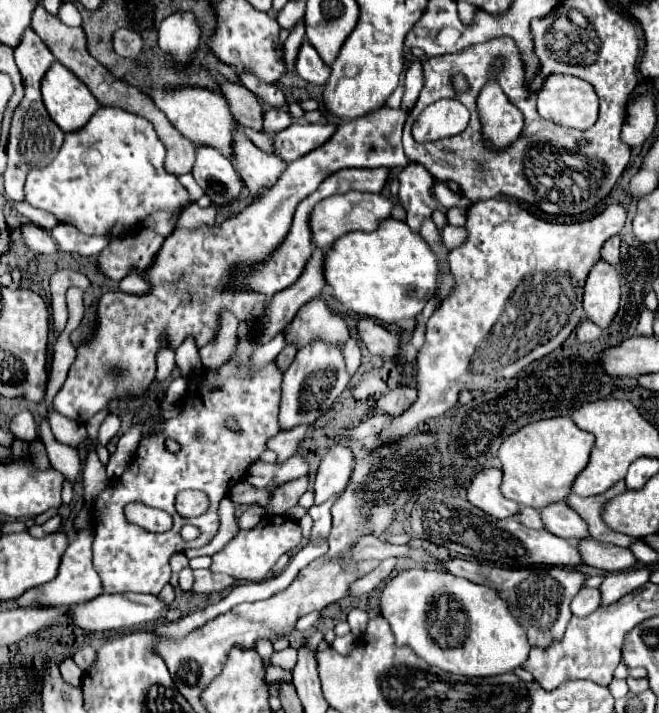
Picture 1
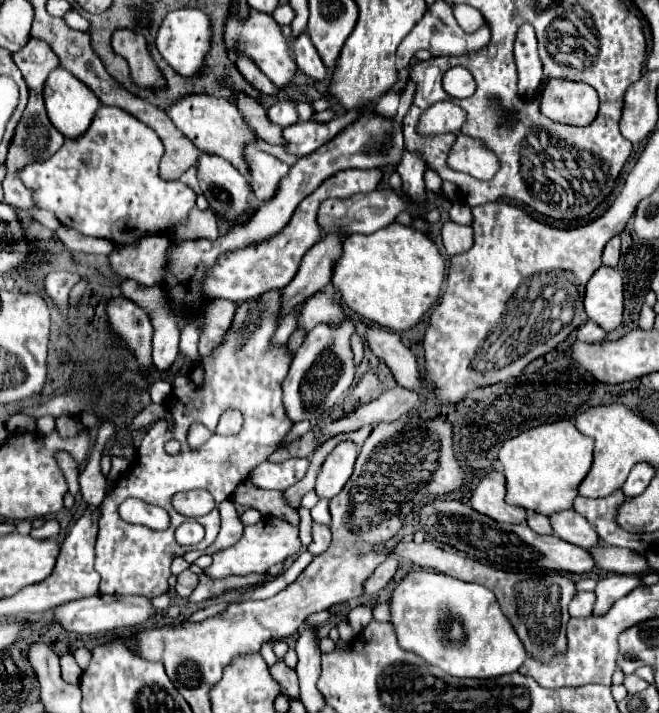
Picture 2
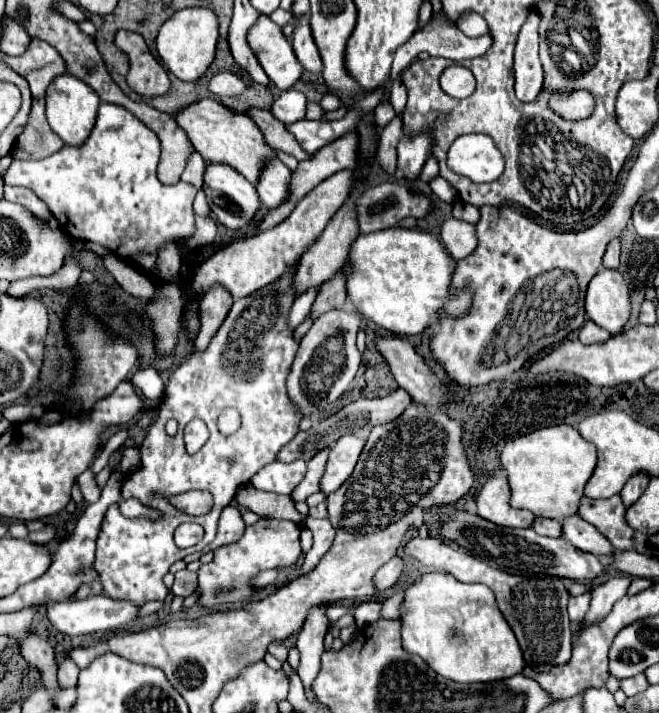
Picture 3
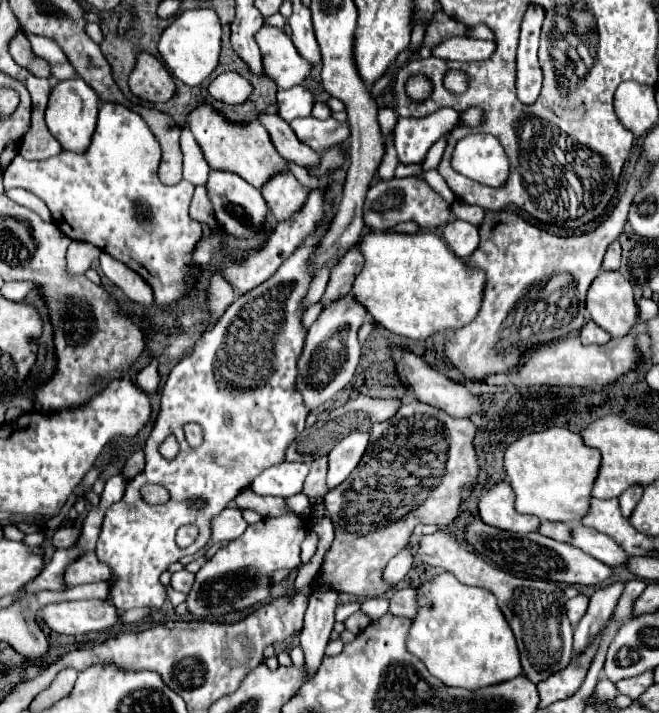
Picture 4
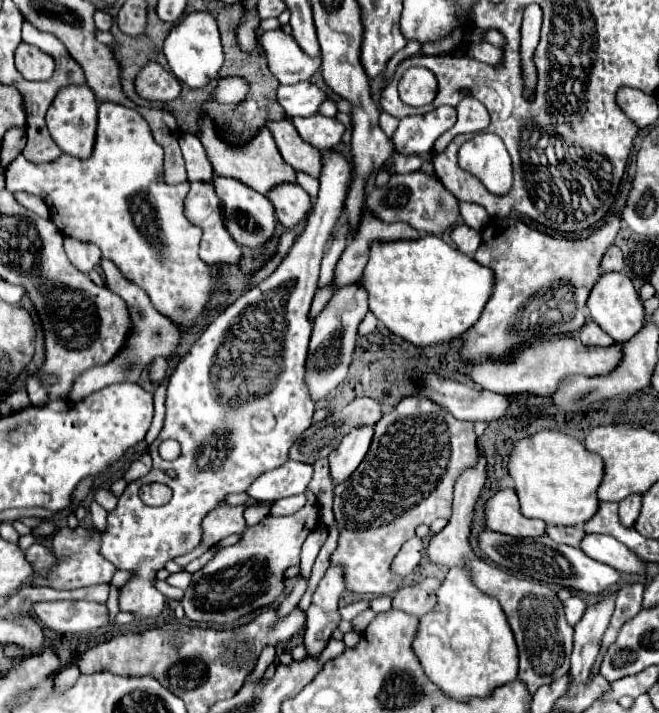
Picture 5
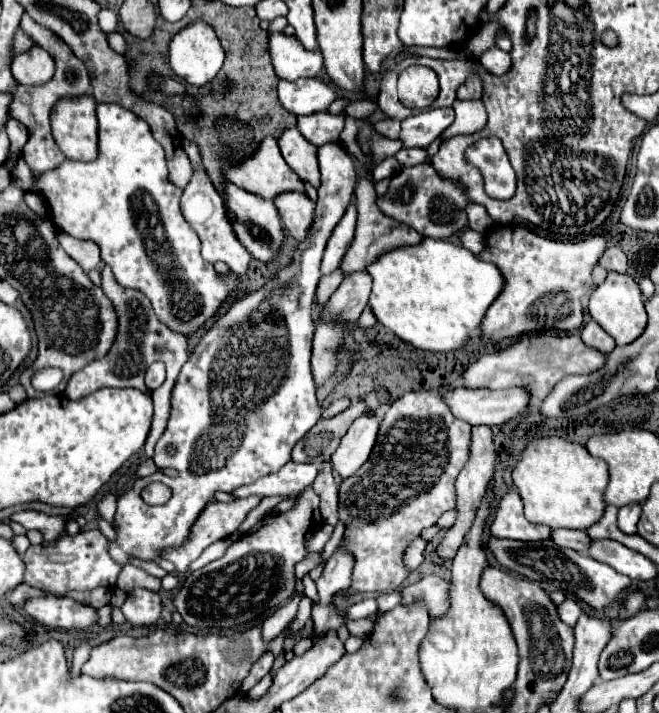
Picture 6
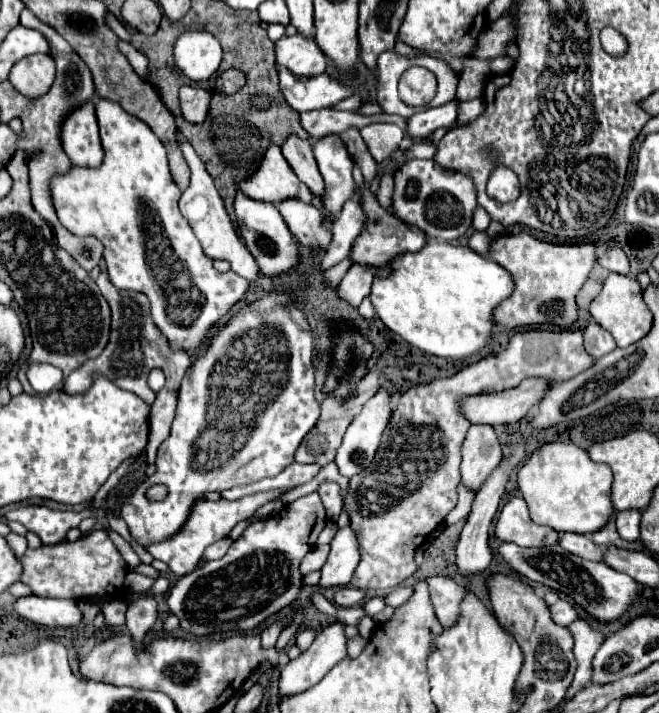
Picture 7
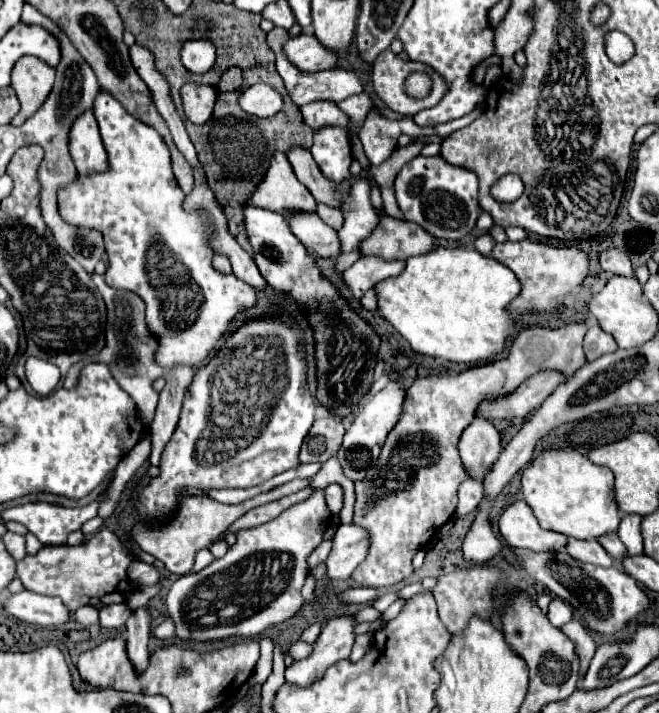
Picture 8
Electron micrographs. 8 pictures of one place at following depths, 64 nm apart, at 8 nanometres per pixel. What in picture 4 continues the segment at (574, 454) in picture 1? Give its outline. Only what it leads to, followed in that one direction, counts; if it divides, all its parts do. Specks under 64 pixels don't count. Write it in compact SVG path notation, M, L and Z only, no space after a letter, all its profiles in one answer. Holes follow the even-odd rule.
M548 428L522 436L512 442L504 454L504 468L510 476L512 490L516 494L516 510L522 514L538 516L540 520L550 522L580 522L590 510L590 492L600 470L600 454L594 448L588 448L580 434L570 432L568 428Z

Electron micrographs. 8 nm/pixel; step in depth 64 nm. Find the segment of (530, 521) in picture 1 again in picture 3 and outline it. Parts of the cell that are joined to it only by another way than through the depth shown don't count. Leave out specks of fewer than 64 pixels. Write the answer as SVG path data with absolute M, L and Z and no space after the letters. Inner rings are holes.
M536 518L534 526L532 526L538 534L542 536L552 536L552 538L562 538L562 524L558 520L544 520L544 518Z

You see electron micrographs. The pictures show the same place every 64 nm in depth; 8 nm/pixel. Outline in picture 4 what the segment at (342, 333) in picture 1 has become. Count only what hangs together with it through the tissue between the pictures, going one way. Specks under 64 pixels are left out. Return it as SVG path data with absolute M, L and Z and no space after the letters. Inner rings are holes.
M356 244L332 268L328 288L326 288L324 296L322 296L322 304L330 304L330 302L350 294L354 278L360 274L362 266L364 266L364 256L362 256L362 252L358 250L358 244Z

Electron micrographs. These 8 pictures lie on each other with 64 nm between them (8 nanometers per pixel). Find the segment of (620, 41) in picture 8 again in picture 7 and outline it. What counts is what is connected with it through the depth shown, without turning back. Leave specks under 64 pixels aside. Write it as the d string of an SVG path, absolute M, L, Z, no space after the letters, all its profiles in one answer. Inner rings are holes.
M604 28L604 30L600 32L600 40L602 40L604 50L606 50L608 54L612 54L612 56L622 56L622 54L626 54L626 50L628 50L626 38L624 38L618 30L614 30L614 28Z

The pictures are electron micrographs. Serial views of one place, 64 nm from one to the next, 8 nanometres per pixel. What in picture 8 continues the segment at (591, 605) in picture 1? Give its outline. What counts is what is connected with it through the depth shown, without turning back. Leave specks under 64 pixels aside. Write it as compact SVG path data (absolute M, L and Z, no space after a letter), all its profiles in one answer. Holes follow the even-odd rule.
M558 596L552 598L550 602L550 608L548 608L548 620L554 624L554 626L562 626L566 624L568 620L572 620L572 608Z

